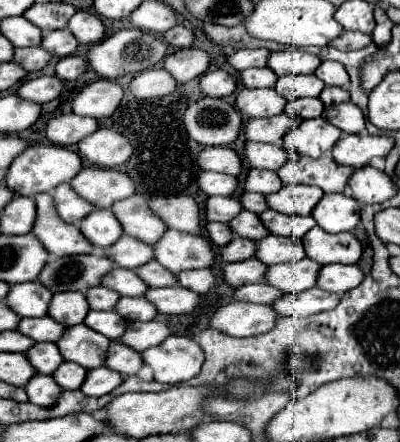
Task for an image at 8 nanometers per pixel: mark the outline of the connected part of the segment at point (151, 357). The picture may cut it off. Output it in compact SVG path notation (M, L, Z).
M171 335L161 345L143 351L143 361L153 369L155 381L177 385L201 371L205 355L191 337Z

